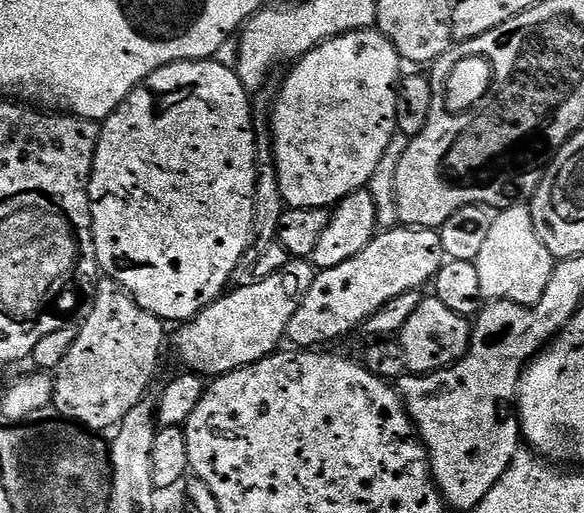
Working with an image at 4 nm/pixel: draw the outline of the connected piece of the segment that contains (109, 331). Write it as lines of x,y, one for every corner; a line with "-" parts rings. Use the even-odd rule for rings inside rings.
102,278
97,285
97,300
93,306
90,315
85,316
85,322
81,324
77,336
75,337
75,345
71,345
71,353
67,353
67,357
63,357
63,361
57,366
55,378
53,379
53,400
52,406
57,407
56,414
62,420
72,421
81,424
82,427
89,428
94,433
105,433
105,430
116,428
127,417
127,413
131,413
131,409
135,409
146,398
145,390
149,387
149,382
153,379
153,374
157,371
157,362
161,359
161,350
167,347
167,335
165,339
166,324
159,317
155,317
151,313
147,313
140,305
135,302
126,291
121,290
121,286
113,279

